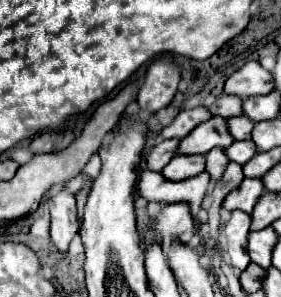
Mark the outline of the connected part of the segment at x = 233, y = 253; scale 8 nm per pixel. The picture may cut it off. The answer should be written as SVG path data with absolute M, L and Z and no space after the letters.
M235 210L231 214L231 220L223 228L225 258L235 268L237 274L241 274L249 266L249 262L251 262L249 252L247 252L249 226L251 226L251 216L241 212L241 210Z

